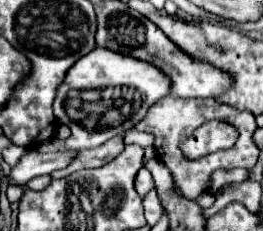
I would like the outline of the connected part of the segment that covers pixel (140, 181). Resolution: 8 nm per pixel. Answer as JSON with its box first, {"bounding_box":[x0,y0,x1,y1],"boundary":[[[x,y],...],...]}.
{"bounding_box":[136,167,154,197],"boundary":[[[142,167],[138,171],[138,175],[136,175],[136,191],[138,191],[138,195],[144,197],[152,187],[154,187],[154,179],[150,177],[150,171],[146,167]]]}

